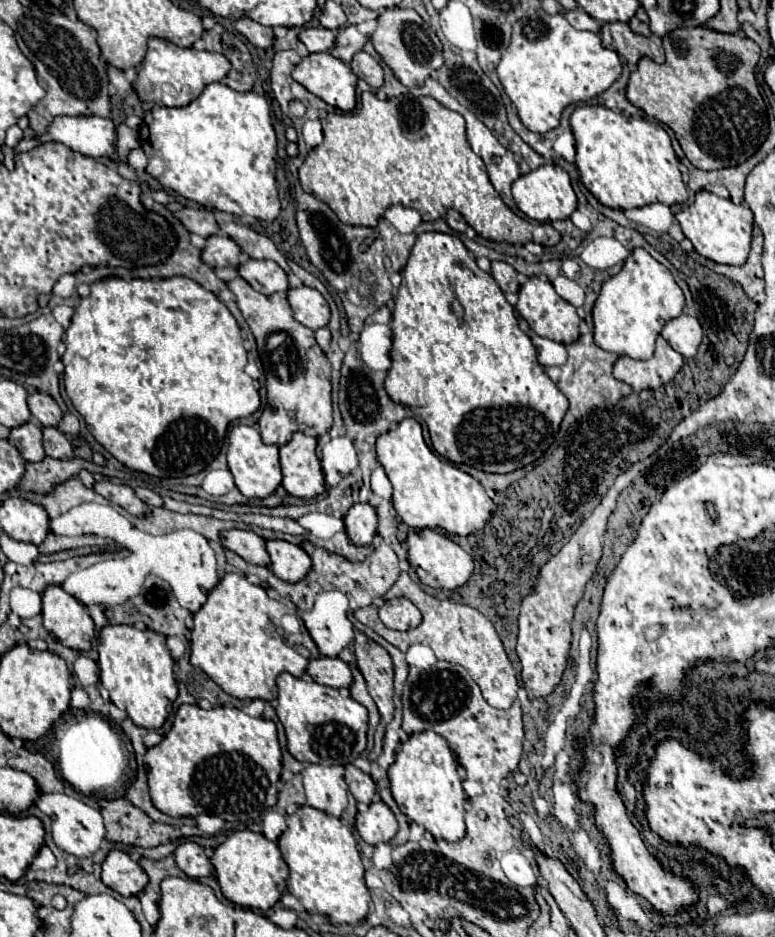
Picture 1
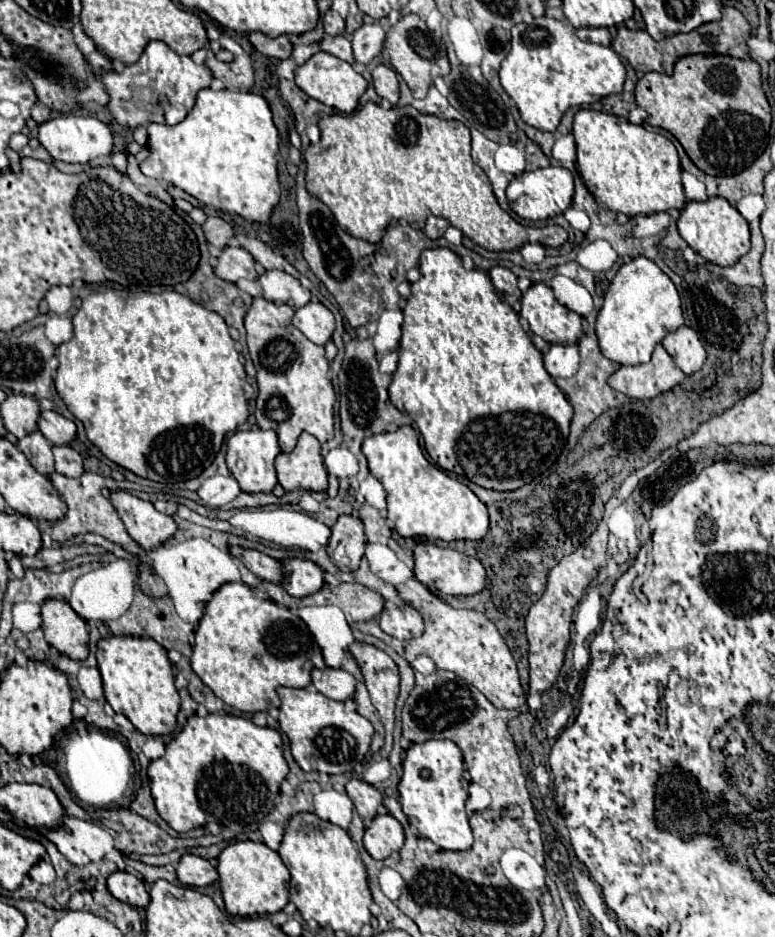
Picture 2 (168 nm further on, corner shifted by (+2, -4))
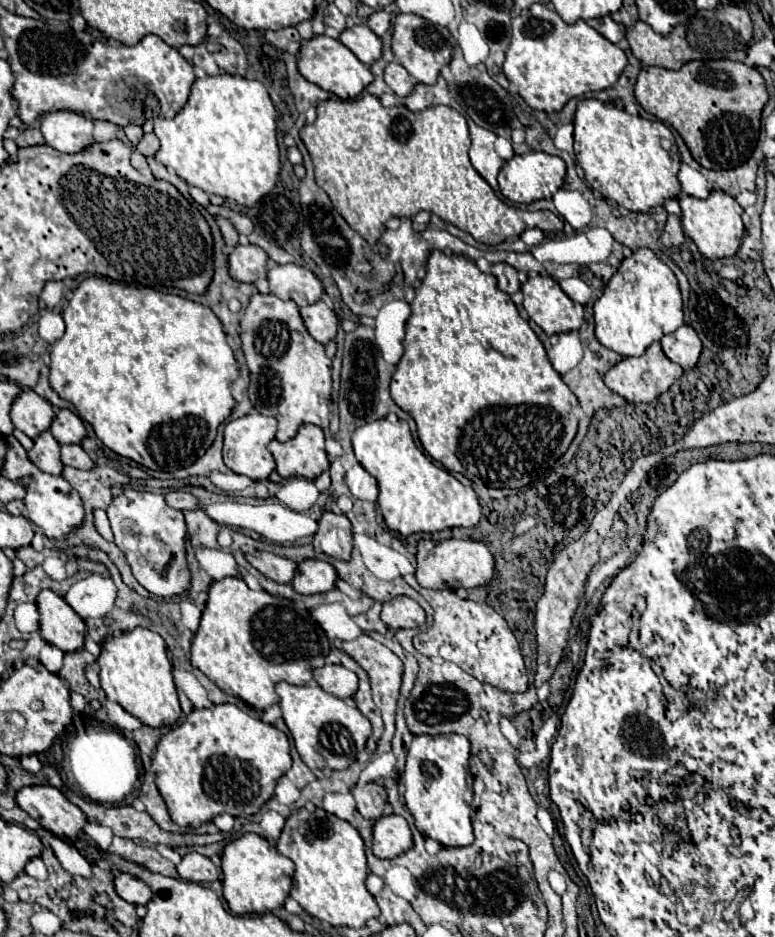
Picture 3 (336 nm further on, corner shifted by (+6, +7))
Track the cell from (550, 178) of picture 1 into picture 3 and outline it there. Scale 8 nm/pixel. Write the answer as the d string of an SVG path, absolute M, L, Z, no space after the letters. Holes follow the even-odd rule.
M528 152L528 154L516 154L508 162L504 162L498 178L500 192L510 200L518 204L530 204L542 198L552 198L556 190L564 184L566 176L566 164L560 156L550 156L544 152Z

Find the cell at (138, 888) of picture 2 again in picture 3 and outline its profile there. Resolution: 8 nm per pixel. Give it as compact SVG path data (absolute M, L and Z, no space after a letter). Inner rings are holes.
M124 872L114 880L114 888L116 894L130 904L146 904L152 898L152 890L140 878L134 878Z

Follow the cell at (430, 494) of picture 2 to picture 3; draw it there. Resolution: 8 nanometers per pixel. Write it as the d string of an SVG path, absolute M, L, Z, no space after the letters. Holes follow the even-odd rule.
M386 418L368 422L360 428L356 428L356 432L352 434L352 446L354 446L358 462L378 480L378 488L380 488L378 504L380 504L384 522L390 530L400 532L402 536L410 536L414 532L438 532L438 530L454 528L454 526L470 528L480 522L482 514L480 514L480 504L478 504L476 492L470 486L464 486L462 482L458 482L448 470L434 466L434 462L422 450L416 448L408 422L404 422L404 420L390 422Z

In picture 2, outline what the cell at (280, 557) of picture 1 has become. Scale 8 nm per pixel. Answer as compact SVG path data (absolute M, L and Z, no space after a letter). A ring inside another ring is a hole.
M286 559L284 565L284 581L282 587L292 597L308 597L308 593L316 593L316 589L324 587L324 571L308 561L308 559Z

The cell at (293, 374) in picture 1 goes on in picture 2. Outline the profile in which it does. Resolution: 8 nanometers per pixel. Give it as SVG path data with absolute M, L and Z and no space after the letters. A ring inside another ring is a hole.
M262 297L252 301L244 317L248 351L256 367L258 403L256 421L262 429L278 433L282 451L290 453L302 431L314 435L318 441L334 437L334 387L328 377L328 361L324 347L314 345L292 325L294 309L284 303L272 303Z

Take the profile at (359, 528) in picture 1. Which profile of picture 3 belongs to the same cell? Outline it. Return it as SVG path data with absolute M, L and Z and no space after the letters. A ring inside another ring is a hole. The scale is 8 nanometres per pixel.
M324 512L318 520L318 532L314 536L316 552L324 552L336 560L350 560L354 538L352 522L344 514Z

